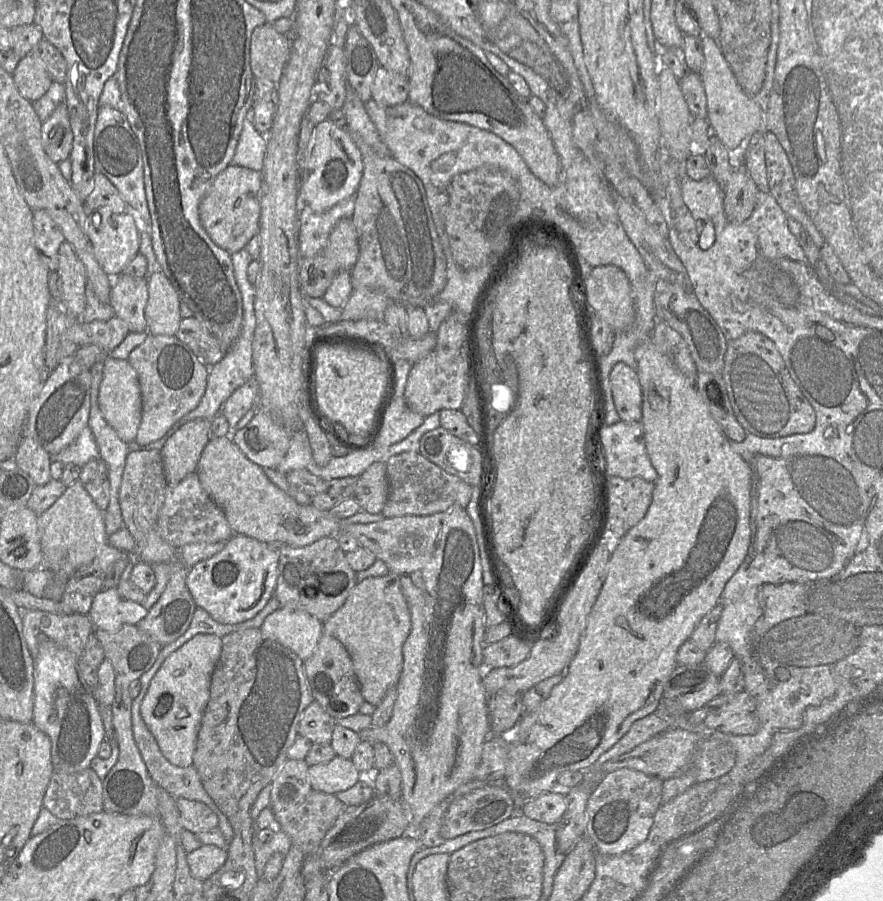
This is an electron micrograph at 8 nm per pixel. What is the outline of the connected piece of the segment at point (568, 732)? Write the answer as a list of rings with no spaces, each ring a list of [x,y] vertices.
[[[650,339],[635,349],[634,358],[637,364],[636,372],[642,392],[641,423],[645,447],[650,462],[657,472],[652,502],[643,519],[618,540],[611,553],[607,564],[606,579],[588,616],[586,627],[579,640],[578,650],[568,665],[562,681],[551,690],[548,698],[536,710],[524,714],[514,727],[505,732],[512,734],[512,742],[509,743],[508,760],[503,781],[507,789],[511,792],[520,793],[527,799],[534,799],[552,791],[561,773],[565,771],[585,770],[591,767],[602,753],[620,740],[636,720],[654,713],[662,697],[665,682],[678,664],[676,654],[679,646],[690,638],[702,617],[719,603],[725,584],[739,568],[747,554],[749,546],[751,471],[748,464],[739,454],[732,450],[730,440],[711,416],[709,409],[697,390],[695,382],[684,376],[667,356],[657,351]]]

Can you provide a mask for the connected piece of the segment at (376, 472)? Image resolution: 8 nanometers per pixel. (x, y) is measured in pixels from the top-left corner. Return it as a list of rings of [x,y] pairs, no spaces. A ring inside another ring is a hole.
[[[374,462],[357,479],[353,497],[361,510],[381,513],[388,497],[386,464]]]

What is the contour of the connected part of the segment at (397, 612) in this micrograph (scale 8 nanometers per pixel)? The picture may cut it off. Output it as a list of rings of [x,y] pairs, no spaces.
[[[388,572],[380,577],[370,577],[358,583],[345,603],[322,623],[323,631],[339,640],[347,649],[360,685],[364,701],[377,706],[386,692],[396,687],[403,667],[403,644],[411,631],[411,613],[402,593],[397,575]]]

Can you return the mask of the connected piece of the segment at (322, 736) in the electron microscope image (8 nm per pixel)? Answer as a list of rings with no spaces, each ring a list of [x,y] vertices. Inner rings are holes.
[[[316,701],[305,709],[298,725],[298,735],[312,744],[329,745],[336,719],[332,718]]]

